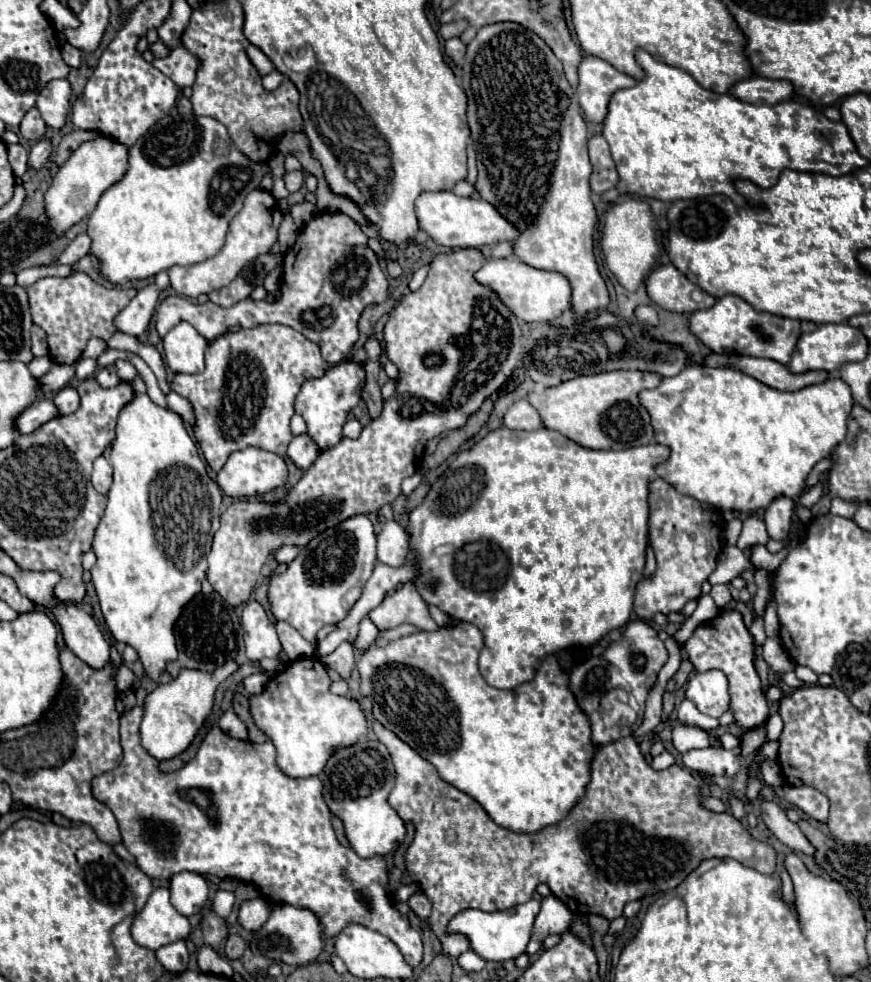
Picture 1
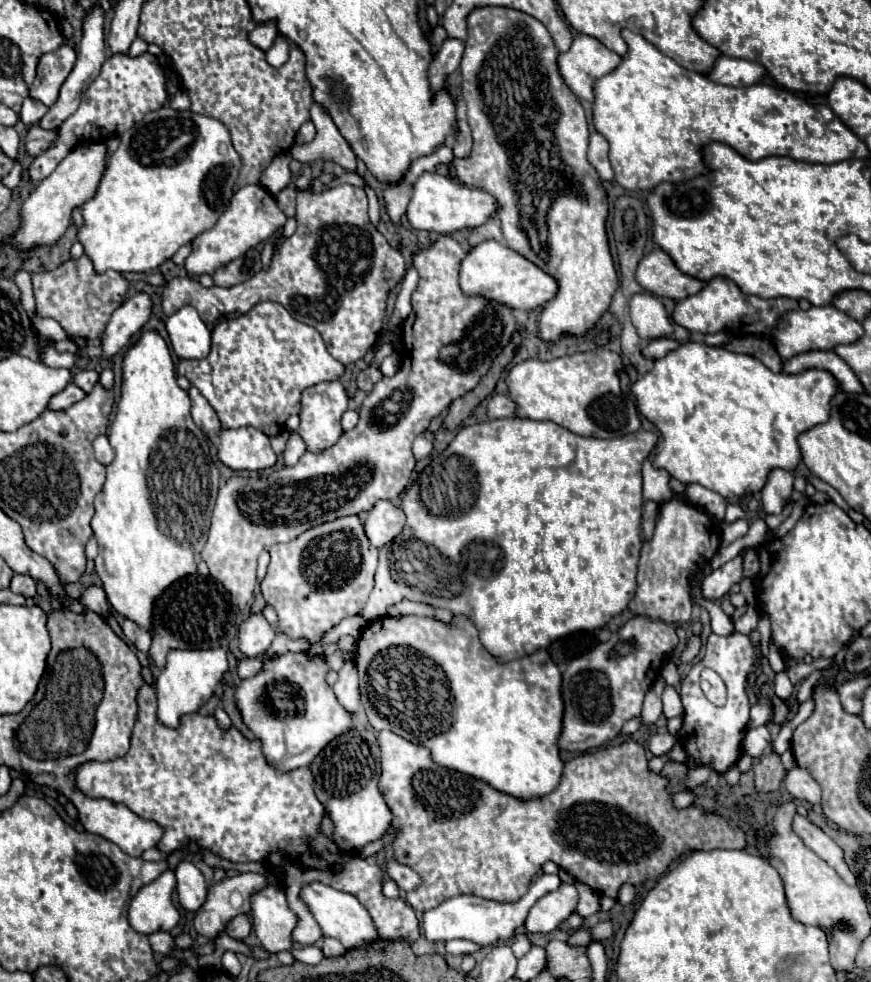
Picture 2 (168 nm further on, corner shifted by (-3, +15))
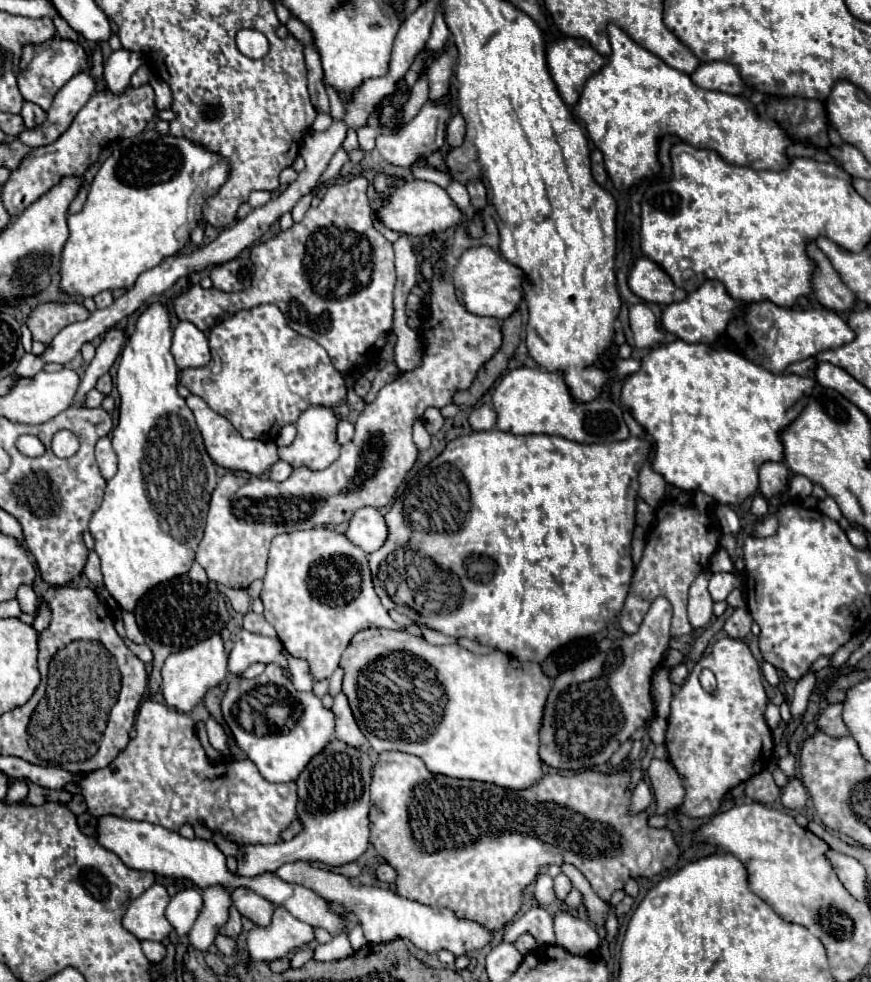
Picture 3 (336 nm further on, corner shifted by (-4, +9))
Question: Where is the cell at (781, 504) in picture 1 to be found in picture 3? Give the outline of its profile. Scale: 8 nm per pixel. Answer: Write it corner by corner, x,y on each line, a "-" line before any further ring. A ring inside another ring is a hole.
765,462
759,468
759,492
765,498
773,494
785,494
789,484
789,470
783,462

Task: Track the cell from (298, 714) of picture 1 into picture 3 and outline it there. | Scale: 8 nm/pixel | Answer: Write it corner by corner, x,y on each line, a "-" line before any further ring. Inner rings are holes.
267,664
265,672
257,678
243,678
237,676
229,682
223,698
221,698
221,712
223,720
229,726
235,744
247,754
247,758
259,768
261,776
267,782
291,782
297,780
297,774
309,764
313,756
317,756
333,738
333,728
335,728
335,716
331,710
327,710
321,700
313,692
297,692
283,676
283,670
275,664

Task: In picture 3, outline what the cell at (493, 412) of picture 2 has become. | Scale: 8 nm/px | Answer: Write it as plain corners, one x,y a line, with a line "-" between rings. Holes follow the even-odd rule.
491,404
473,408
473,412
469,414
469,424
473,430
493,430
495,422
497,422
497,416
495,416

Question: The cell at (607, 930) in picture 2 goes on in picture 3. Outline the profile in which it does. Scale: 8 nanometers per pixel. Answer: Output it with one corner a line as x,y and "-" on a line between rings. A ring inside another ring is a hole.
559,910
555,914
555,938
555,944
571,954
589,954
599,948
599,936
595,928
567,910

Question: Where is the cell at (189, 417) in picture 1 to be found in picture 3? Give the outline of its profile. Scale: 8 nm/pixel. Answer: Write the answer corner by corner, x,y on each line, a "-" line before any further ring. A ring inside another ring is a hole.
189,396
187,398
187,406
193,410
197,426
201,430
207,454
211,456
211,460
227,470
241,470
241,472
249,472
249,474
263,474
267,468
271,468
279,458
277,458
277,444
275,442
261,442
261,440
243,440
241,434
233,428
233,424
229,420
225,420
223,416
219,416
217,412
213,412
207,402
199,396

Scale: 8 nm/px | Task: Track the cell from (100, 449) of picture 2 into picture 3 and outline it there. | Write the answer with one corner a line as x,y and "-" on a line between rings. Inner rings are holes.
107,436
97,442
95,456
97,456
97,464
99,464
99,470
101,470
101,476
105,480
113,478
113,474
117,472
117,456
115,456
115,452
111,448
111,440

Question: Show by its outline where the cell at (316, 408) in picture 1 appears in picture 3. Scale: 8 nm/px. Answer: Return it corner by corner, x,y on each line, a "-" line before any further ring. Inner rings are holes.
309,408
301,414
297,420
297,436
291,446
281,446
279,448
279,460
289,462
293,468
309,468
309,470
323,470
329,464
333,464
339,456
339,444
335,438
335,428
337,428
337,416
335,410
329,408

